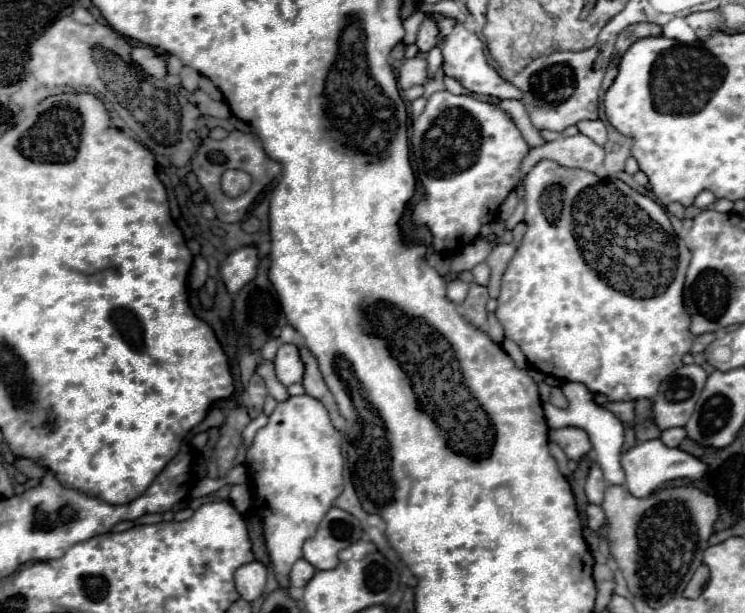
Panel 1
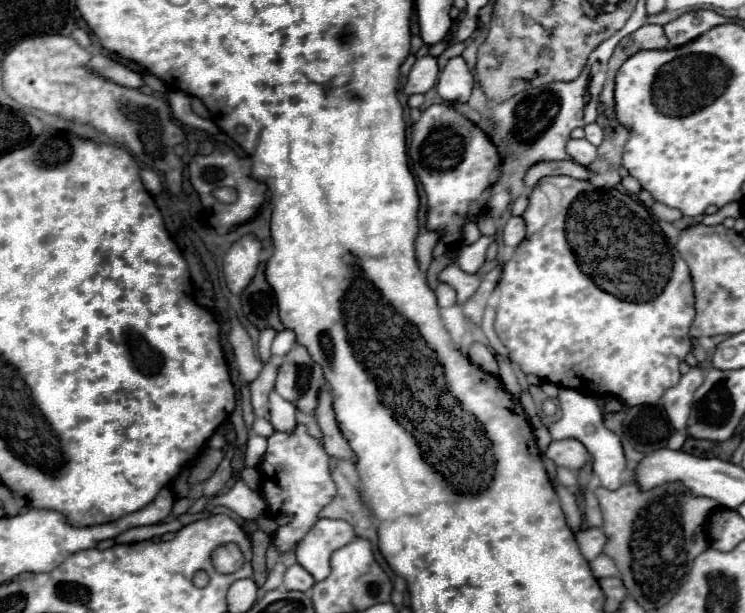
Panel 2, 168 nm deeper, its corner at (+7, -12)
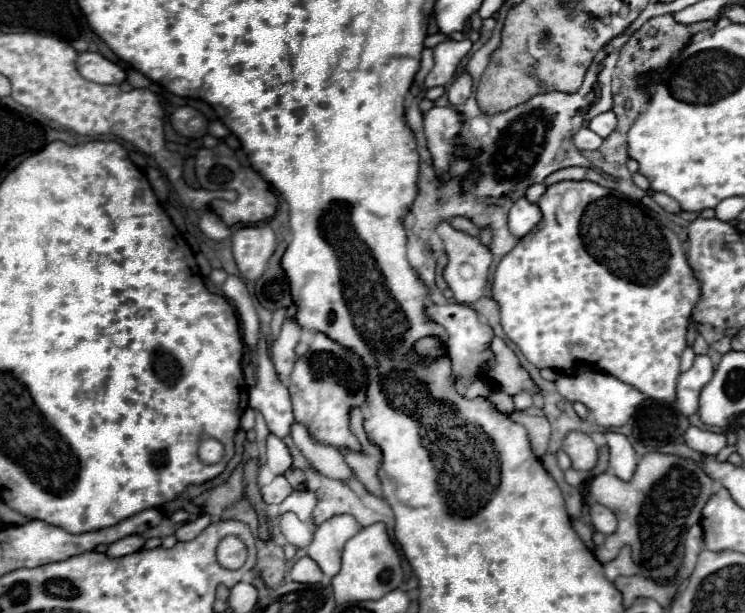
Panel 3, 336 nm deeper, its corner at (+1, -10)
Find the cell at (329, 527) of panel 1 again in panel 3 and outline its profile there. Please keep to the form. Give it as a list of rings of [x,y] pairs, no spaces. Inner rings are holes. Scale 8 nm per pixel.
[[[341,514],[329,518],[321,526],[317,526],[313,534],[313,542],[307,546],[307,556],[313,558],[321,572],[333,578],[341,568],[341,550],[347,540],[351,540],[361,526],[351,518],[351,514]]]

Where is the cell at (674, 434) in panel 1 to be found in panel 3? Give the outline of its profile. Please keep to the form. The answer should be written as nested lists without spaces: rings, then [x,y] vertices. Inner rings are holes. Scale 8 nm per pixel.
[[[691,426],[683,438],[685,438],[685,444],[689,448],[693,448],[701,454],[717,454],[727,442],[725,432],[705,432],[705,430],[699,430],[695,426]]]

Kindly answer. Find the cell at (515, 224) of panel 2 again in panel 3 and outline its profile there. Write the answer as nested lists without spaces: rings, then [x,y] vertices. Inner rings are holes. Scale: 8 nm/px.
[[[519,198],[509,210],[509,232],[515,238],[523,238],[537,226],[539,218],[541,218],[539,206],[527,202],[525,198]]]

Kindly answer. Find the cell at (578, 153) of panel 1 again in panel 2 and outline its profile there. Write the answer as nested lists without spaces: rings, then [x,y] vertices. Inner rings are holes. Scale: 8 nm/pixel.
[[[571,138],[567,142],[567,154],[573,158],[573,162],[577,162],[581,166],[589,166],[597,158],[597,148],[593,144],[589,144],[585,138],[581,138],[581,140]]]

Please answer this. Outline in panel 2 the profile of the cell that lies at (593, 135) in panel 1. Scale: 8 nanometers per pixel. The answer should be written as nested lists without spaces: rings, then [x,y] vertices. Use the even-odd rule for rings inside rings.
[[[597,122],[587,124],[583,130],[585,130],[585,138],[587,138],[591,144],[595,144],[595,146],[601,144],[601,140],[603,140],[603,130],[601,130],[601,126],[599,126]]]

